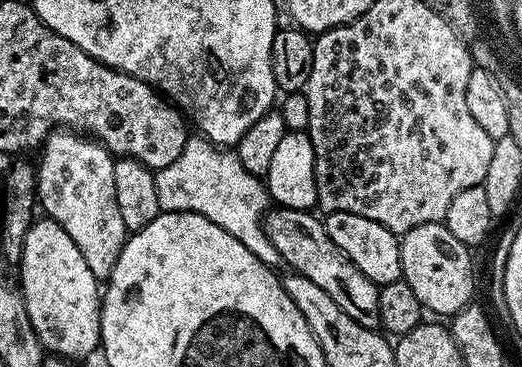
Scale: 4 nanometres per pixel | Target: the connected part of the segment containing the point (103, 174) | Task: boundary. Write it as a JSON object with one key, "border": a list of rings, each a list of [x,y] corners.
{"border":[[[54,130],[39,149],[37,199],[48,219],[59,222],[98,281],[108,281],[127,239],[127,229],[115,202],[114,157],[105,145],[76,130]]]}

